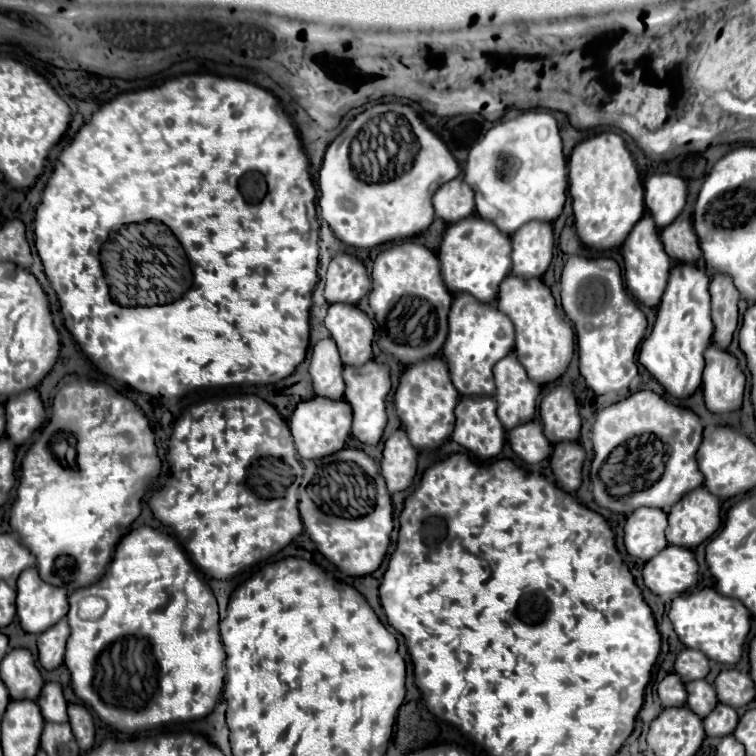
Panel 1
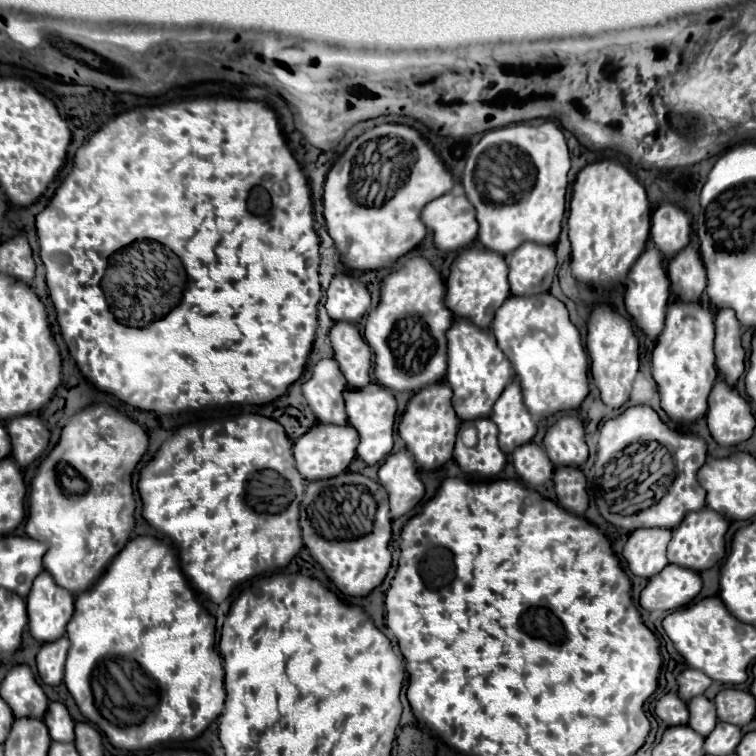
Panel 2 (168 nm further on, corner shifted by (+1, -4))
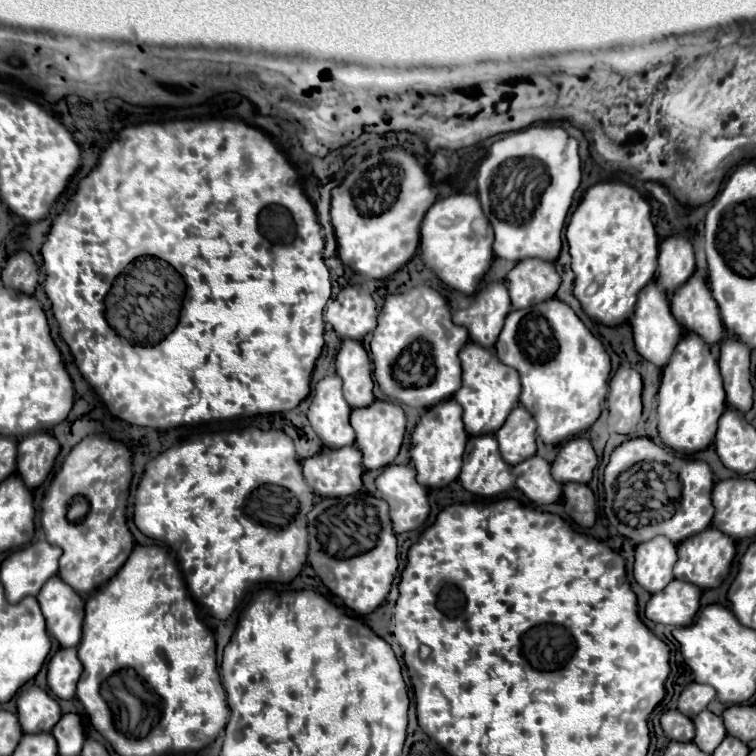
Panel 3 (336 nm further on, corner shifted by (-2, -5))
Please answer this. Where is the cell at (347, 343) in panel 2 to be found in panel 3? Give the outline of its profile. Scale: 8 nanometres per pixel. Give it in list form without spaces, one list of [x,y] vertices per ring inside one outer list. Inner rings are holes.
[[[344,339],[336,355],[336,373],[344,383],[344,397],[352,409],[374,403],[372,363],[360,341]]]

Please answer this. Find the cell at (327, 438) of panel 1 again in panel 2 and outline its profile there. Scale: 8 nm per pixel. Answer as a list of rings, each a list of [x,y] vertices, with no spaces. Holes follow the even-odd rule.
[[[315,424],[311,426],[303,436],[297,438],[293,444],[297,470],[305,480],[317,480],[317,478],[331,478],[333,474],[341,474],[347,470],[349,462],[355,458],[355,450],[359,444],[359,436],[351,424]]]

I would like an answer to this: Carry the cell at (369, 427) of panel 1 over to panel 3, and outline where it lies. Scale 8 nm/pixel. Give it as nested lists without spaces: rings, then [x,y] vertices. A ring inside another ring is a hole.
[[[374,401],[372,407],[352,409],[350,423],[356,431],[356,443],[364,455],[364,467],[370,469],[384,469],[388,467],[400,451],[404,431],[406,431],[406,415],[398,403],[392,401]]]

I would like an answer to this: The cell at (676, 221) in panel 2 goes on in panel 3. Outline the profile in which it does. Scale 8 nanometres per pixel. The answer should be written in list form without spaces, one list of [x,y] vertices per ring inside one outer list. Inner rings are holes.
[[[674,235],[660,243],[658,255],[658,275],[656,281],[668,295],[672,295],[696,269],[694,249],[686,237]]]

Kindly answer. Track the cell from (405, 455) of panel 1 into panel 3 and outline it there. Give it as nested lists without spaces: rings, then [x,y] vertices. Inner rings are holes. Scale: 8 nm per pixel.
[[[390,465],[376,479],[378,497],[390,505],[394,533],[420,529],[430,513],[428,489],[416,481],[410,465]]]

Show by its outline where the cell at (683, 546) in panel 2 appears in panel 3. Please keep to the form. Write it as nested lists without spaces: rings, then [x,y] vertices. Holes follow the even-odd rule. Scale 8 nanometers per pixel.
[[[708,527],[708,531],[702,531],[700,535],[692,535],[692,539],[680,543],[678,561],[674,563],[674,577],[688,581],[700,589],[714,589],[728,575],[734,555],[736,555],[734,541],[728,539],[728,535],[724,535],[722,531],[716,531],[716,527]]]

